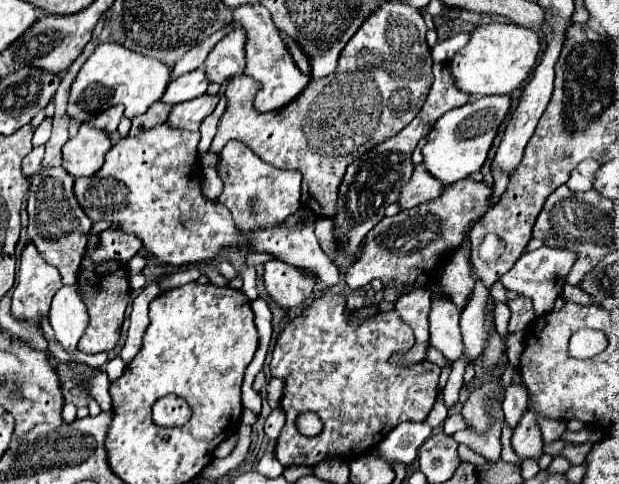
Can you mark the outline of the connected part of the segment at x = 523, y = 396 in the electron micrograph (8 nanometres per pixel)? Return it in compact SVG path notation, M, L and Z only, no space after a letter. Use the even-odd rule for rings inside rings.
M510 383L506 387L504 401L502 401L504 417L506 417L510 427L514 427L520 421L526 405L528 405L528 391L526 391L526 387L520 385L520 383Z

